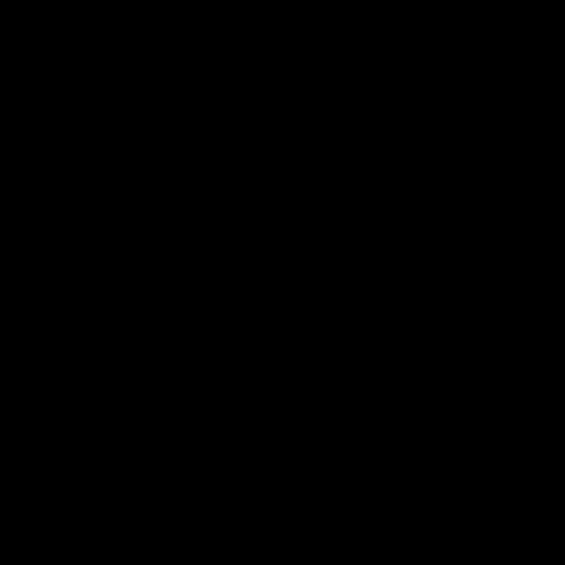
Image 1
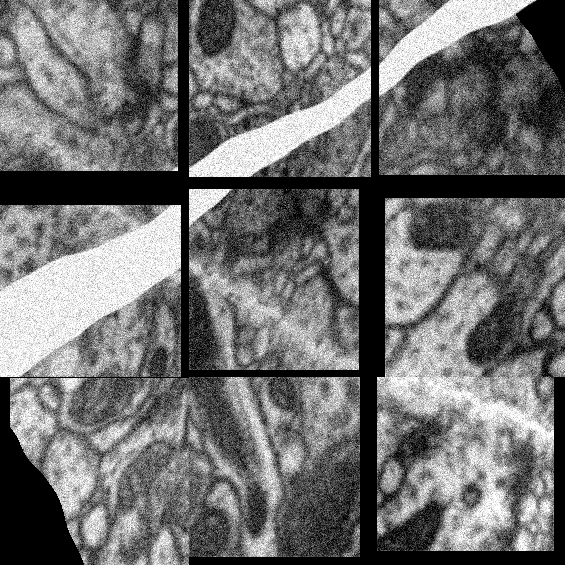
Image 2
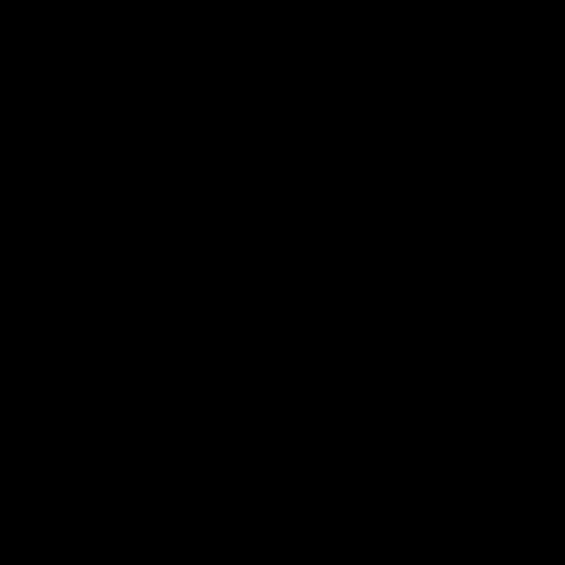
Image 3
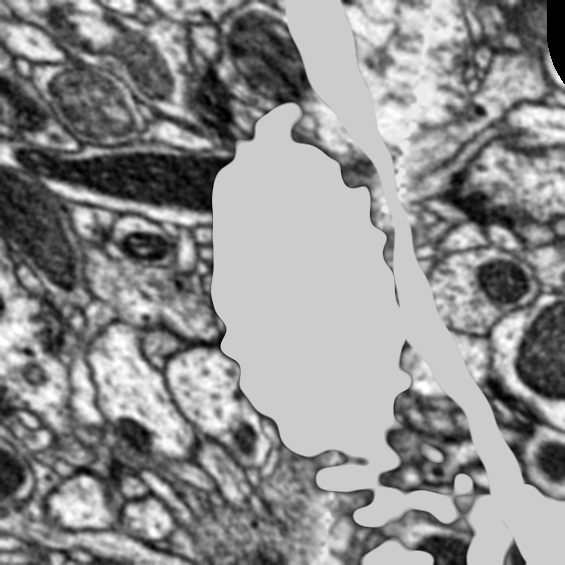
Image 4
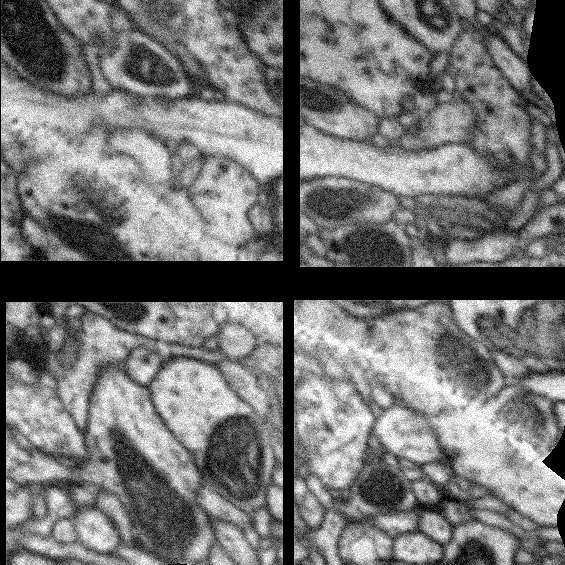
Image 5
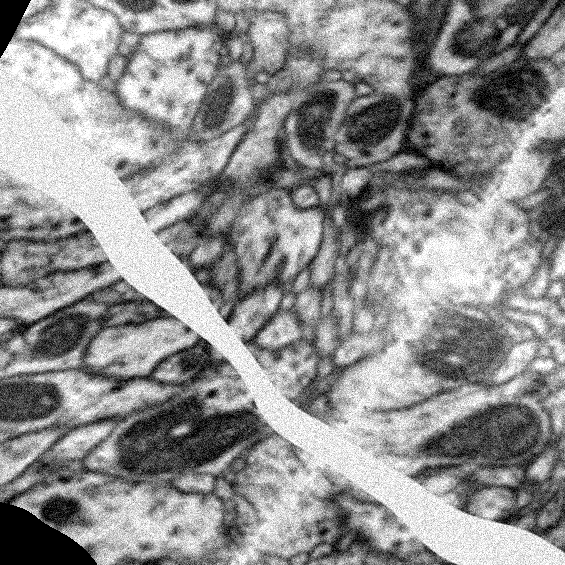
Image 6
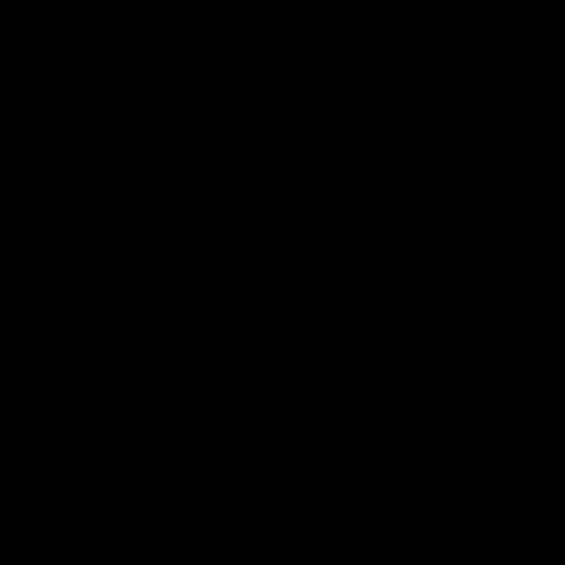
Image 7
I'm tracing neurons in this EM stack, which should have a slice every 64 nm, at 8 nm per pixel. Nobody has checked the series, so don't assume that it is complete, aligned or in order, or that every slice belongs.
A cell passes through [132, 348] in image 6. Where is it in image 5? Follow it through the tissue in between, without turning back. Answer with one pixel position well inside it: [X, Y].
[154, 157]

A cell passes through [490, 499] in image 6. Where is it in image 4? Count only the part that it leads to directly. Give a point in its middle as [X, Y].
[147, 518]

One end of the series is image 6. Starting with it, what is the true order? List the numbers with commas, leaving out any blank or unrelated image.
6, 5, 2, 4

